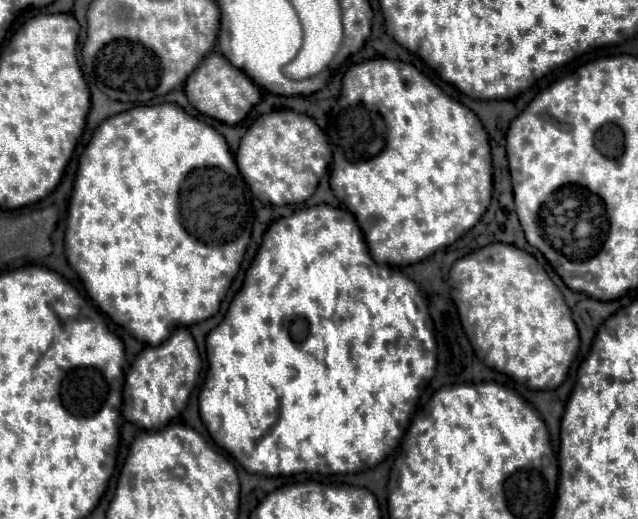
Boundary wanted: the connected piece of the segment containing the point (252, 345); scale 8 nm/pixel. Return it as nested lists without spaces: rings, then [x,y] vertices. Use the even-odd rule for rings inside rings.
[[[318,204],[296,210],[292,216],[276,220],[264,234],[264,242],[258,248],[254,262],[250,264],[240,292],[234,296],[224,320],[206,336],[208,374],[200,392],[200,416],[208,424],[212,440],[224,448],[244,470],[264,476],[292,476],[300,472],[318,474],[344,474],[362,472],[380,464],[400,442],[404,430],[410,424],[412,412],[418,402],[418,384],[422,378],[432,378],[436,370],[436,348],[432,336],[432,319],[428,305],[418,286],[410,282],[398,268],[380,265],[372,260],[356,218],[346,208]]]

